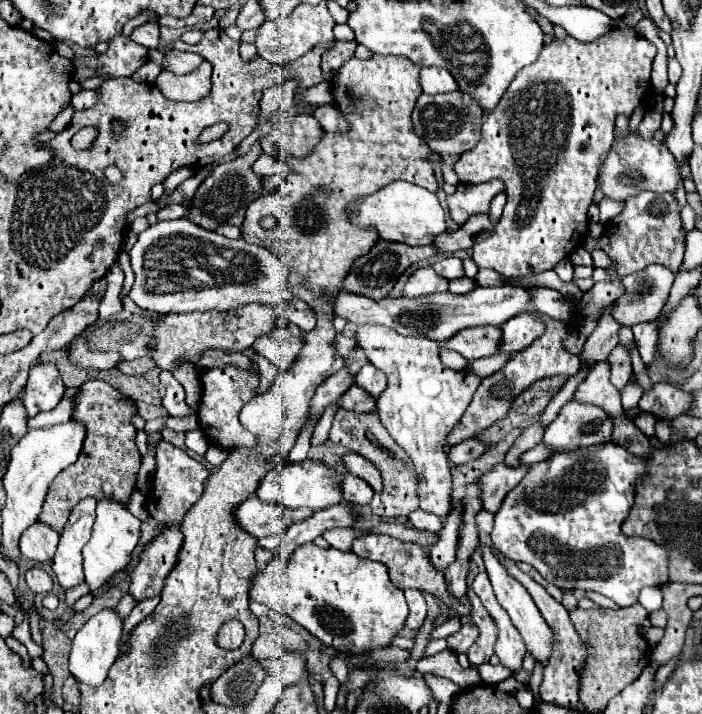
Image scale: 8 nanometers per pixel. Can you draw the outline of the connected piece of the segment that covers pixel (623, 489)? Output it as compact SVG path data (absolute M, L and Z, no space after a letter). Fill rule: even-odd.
M599 443L591 447L579 447L573 451L561 451L545 461L533 463L523 481L511 489L495 513L495 525L491 533L493 547L513 561L525 561L533 565L541 577L557 585L559 589L597 591L613 599L619 607L631 607L637 603L639 591L649 585L667 583L667 549L645 537L627 537L621 533L621 523L633 507L637 493L637 481L647 475L647 465L641 457L631 455L627 449L615 443Z

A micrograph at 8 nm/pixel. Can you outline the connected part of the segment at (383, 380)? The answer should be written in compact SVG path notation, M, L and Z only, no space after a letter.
M367 363L367 365L363 365L363 369L357 373L355 383L357 383L359 387L363 387L363 391L367 391L373 399L377 399L377 397L385 391L385 387L387 387L387 377L385 377L379 369L375 369L371 363Z

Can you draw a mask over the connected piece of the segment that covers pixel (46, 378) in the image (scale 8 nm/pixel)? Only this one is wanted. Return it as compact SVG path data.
M39 363L31 369L25 393L23 393L23 407L27 413L27 419L35 417L37 413L51 411L61 401L65 393L61 375L55 365L51 363Z

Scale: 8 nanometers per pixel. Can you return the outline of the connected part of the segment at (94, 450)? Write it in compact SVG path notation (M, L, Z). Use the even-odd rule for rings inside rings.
M87 381L81 385L81 393L75 397L77 409L73 419L79 419L87 427L87 439L83 443L83 451L79 459L63 469L47 489L47 499L43 503L43 511L39 513L39 521L49 525L59 535L69 521L73 507L85 497L95 497L97 501L109 497L123 505L129 503L129 497L135 489L135 477L141 465L141 455L135 447L137 429L129 423L135 415L133 401L123 397L105 381Z

